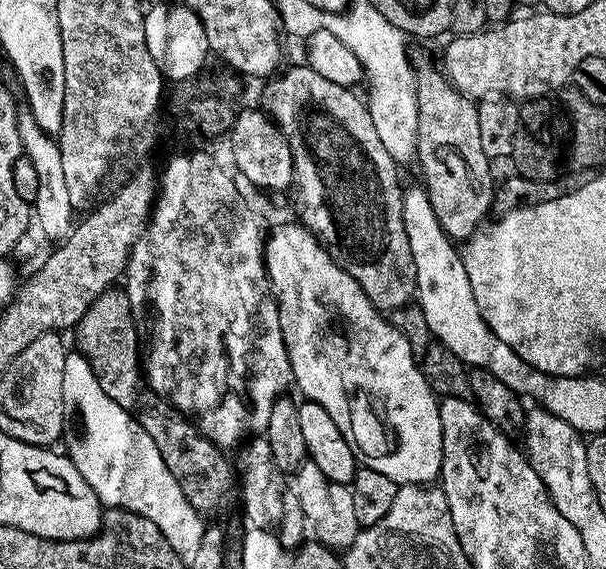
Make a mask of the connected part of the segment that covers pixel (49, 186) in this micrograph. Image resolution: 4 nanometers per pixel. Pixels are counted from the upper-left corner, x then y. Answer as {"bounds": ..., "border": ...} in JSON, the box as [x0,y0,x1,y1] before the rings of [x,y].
{"bounds":[17,109,73,252],"border":[[[29,109],[20,110],[17,113],[17,127],[24,156],[33,163],[39,180],[39,191],[30,212],[29,226],[23,237],[17,241],[17,249],[22,252],[37,249],[49,243],[51,244],[47,246],[61,243],[68,238],[73,228],[73,220],[71,221],[73,210],[67,192],[58,142],[40,127]]]}

